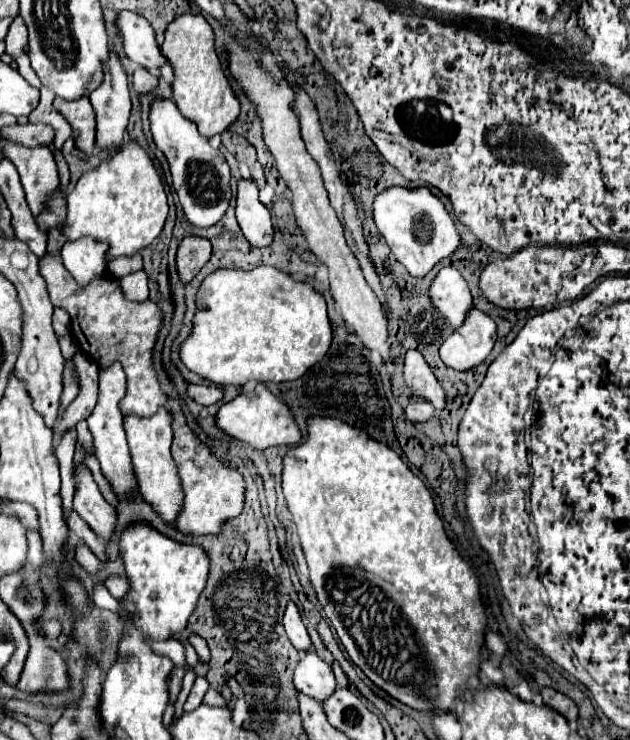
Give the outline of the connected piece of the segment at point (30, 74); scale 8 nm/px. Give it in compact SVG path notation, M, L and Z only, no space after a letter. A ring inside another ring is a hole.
M16 15L16 17L14 17L14 23L10 25L10 31L8 31L8 35L6 35L6 53L12 55L12 59L18 63L18 71L20 71L20 75L22 75L30 85L40 87L42 83L40 83L40 79L36 77L34 69L30 67L30 59L28 59L28 55L22 51L26 43L28 43L26 25L24 25L22 17Z

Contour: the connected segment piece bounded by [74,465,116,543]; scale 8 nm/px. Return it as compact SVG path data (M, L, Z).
M76 467L76 493L74 493L74 511L88 523L88 527L110 543L116 529L116 511L104 501L92 473L86 467Z

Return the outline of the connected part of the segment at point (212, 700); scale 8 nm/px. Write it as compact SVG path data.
M208 689L202 703L204 705L214 705L214 707L226 707L226 701L222 699L222 695L216 689Z

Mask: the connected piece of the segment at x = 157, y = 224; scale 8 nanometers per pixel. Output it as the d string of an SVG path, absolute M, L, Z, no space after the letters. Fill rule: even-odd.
M124 139L122 145L118 147L120 151L112 153L106 161L102 161L96 169L86 171L72 193L68 193L68 217L66 217L66 227L64 233L68 239L78 239L84 235L90 235L94 239L106 239L110 243L108 249L108 259L120 257L120 255L134 255L140 249L148 247L160 233L168 215L168 201L166 201L166 191L164 185L154 169L152 159L148 153L138 145L134 139Z

